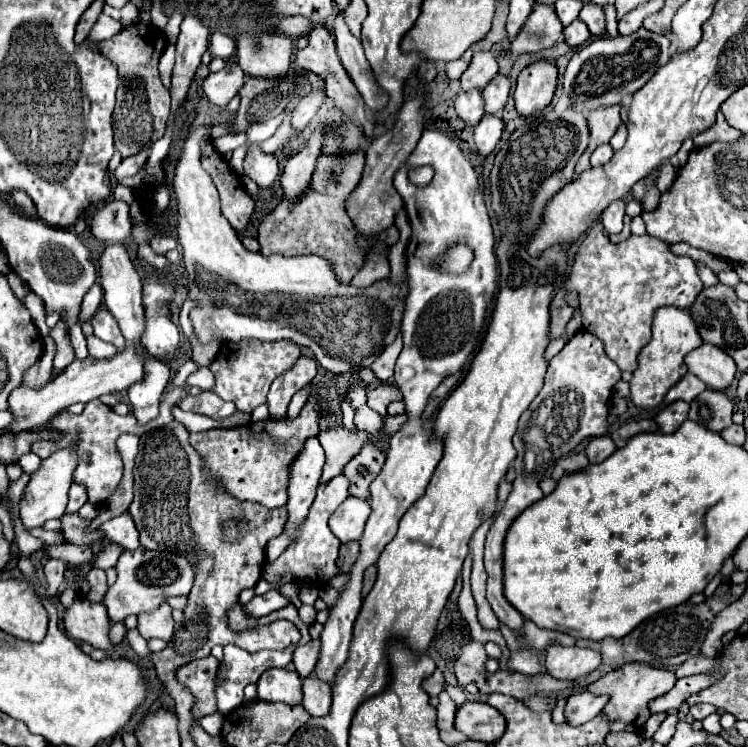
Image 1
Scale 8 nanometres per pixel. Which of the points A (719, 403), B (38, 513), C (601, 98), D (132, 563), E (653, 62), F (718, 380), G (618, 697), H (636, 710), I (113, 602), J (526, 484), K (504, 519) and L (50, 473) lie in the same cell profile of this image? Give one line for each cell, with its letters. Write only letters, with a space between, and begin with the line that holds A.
A
B L
C E
D I
F
G H
J K

